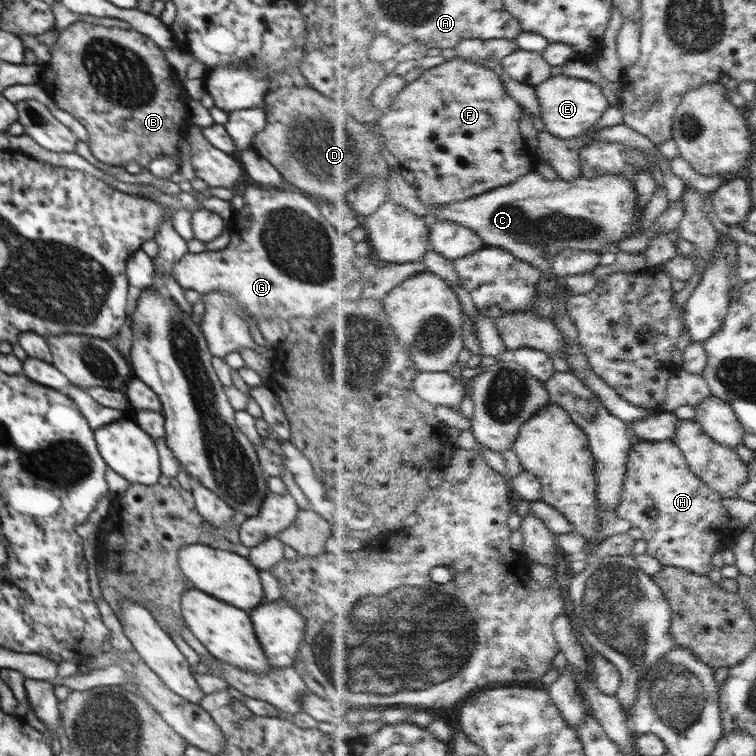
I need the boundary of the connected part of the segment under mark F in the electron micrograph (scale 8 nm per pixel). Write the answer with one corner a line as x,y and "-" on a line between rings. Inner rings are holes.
452,58
438,67
426,69
419,78
410,83
400,95
394,99
392,108
385,114
379,122
378,127
382,131
385,146
398,158
401,166
404,166
408,174
413,178
418,188
420,198
426,206
430,208
442,209
446,204
468,200
470,197
478,197
485,192
500,188
506,184
516,182
520,177
525,177
530,171
536,168
538,155
526,146
526,138
522,136
520,130
520,120
522,120
524,108
518,103
516,98
510,96
510,92
504,88
502,78
491,70
491,68
480,66
473,61

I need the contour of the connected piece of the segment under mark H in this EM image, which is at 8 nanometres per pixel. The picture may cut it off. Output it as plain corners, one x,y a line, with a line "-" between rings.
674,439
641,440
634,444
630,456
619,517
629,520
633,527
643,531
645,540
649,543
649,553
660,559
665,566
679,566
701,575
710,574
714,570
714,556
728,544
730,547
736,545
740,536
732,528
730,506
725,503
725,496
713,490
705,479
691,468
685,451

